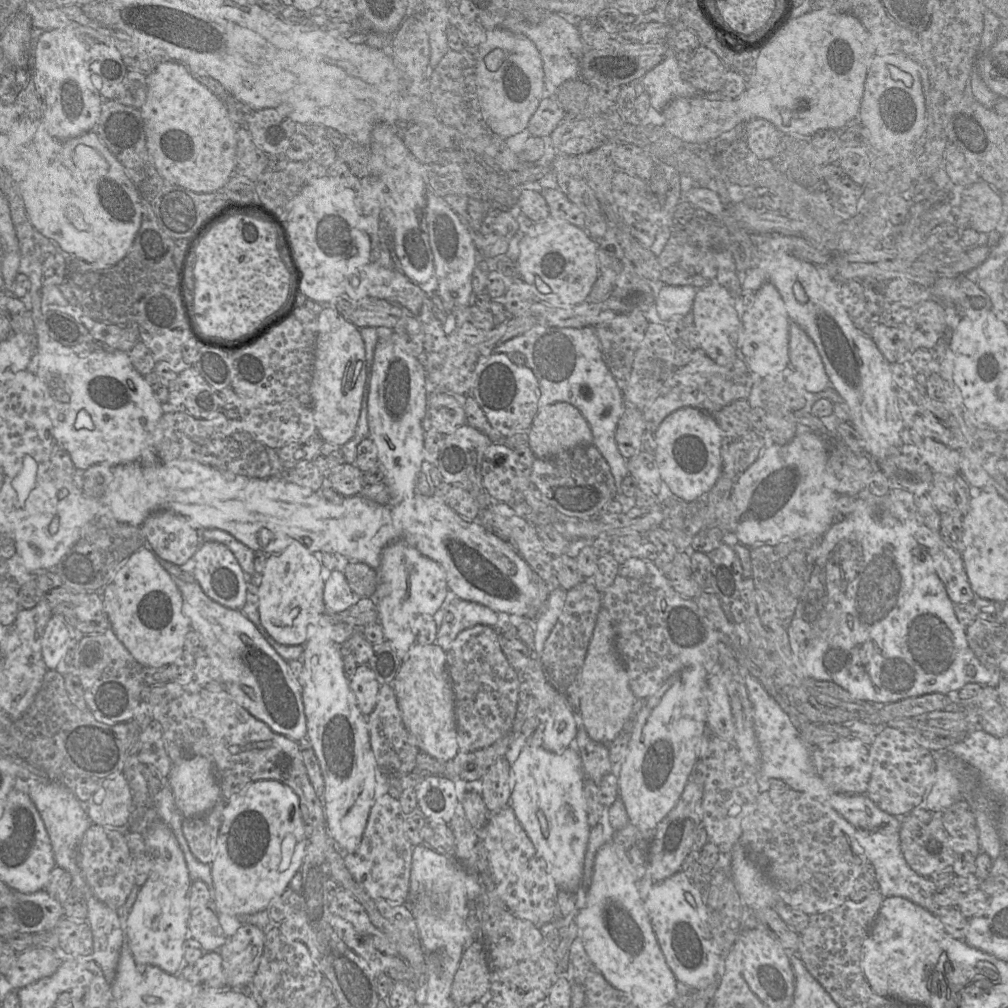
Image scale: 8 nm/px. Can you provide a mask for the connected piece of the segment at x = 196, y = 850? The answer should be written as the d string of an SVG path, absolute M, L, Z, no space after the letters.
M220 798L205 814L183 819L182 831L193 856L201 863L211 865L216 855L216 842L226 800Z

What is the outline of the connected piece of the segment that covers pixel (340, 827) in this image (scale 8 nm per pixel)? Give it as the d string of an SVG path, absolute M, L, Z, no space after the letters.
M336 569L324 582L325 613L320 617L318 625L312 628L312 633L303 646L301 658L303 668L298 681L302 688L302 703L307 728L306 737L312 745L324 781L322 802L326 828L330 838L338 848L343 853L351 853L361 843L371 807L375 802L377 768L370 745L367 717L359 710L355 696L350 689L349 680L344 672L340 647L331 639L331 616L352 606L356 602L356 595L351 590L344 573Z

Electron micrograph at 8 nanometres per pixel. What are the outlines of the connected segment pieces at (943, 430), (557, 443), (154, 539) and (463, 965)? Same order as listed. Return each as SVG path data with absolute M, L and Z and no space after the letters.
M917 414L912 425L906 429L906 440L917 448L922 459L933 473L940 473L946 476L960 474L960 456L957 451L957 443L949 427L943 427Z
M559 402L539 410L528 430L528 446L537 458L553 458L568 450L593 442L591 429L573 405Z
M170 510L150 514L141 525L147 546L159 560L182 566L201 544L201 532L188 518Z
M473 940L464 950L451 985L450 996L458 1006L468 1006L489 995L489 965L483 944Z

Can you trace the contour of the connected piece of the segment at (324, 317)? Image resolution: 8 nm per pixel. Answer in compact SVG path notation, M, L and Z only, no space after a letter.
M331 305L318 315L310 396L316 431L323 441L343 446L354 435L366 378L365 345L359 328Z

